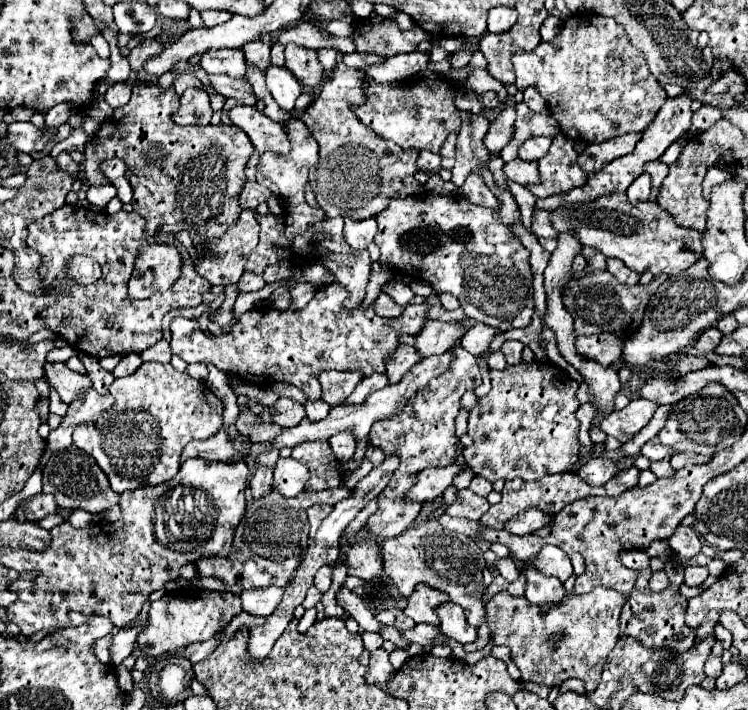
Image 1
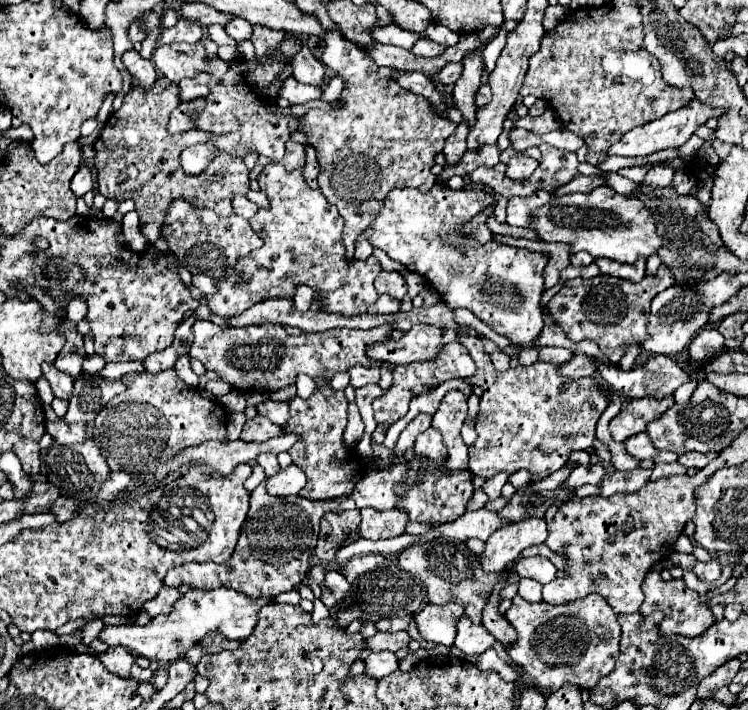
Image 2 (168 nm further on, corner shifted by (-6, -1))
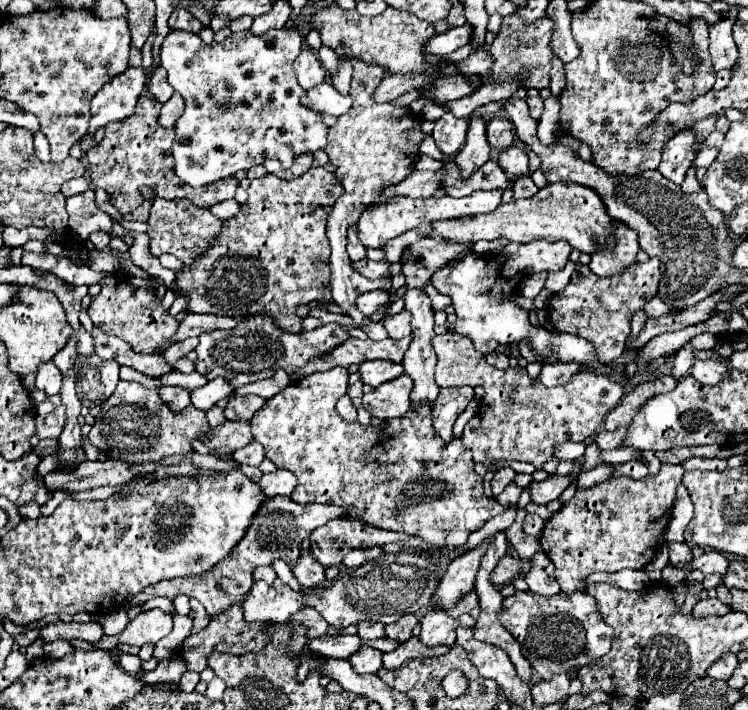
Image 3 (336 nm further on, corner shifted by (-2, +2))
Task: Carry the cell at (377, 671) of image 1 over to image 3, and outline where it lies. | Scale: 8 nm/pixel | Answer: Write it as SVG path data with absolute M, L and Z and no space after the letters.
M362 647L350 657L350 663L356 673L376 673L382 667L382 651L374 647Z

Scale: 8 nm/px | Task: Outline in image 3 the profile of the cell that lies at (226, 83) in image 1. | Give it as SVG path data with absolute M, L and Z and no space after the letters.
M156 67L150 75L150 81L148 81L148 91L152 97L156 97L160 103L168 101L174 93L174 89L170 87L170 83L166 81L164 73L162 73L162 67Z

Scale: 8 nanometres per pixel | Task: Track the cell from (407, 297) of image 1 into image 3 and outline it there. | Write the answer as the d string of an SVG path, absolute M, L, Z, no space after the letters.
M362 259L354 263L356 271L368 279L384 279L390 277L390 265L386 261L370 261L370 259Z

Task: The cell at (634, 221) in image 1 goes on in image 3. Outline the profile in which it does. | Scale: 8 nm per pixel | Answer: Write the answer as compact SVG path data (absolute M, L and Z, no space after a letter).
M550 183L528 199L502 203L492 213L436 221L430 237L438 241L448 239L462 243L476 243L480 239L494 241L500 237L506 237L508 241L516 243L530 243L538 239L568 241L572 249L592 255L594 251L598 251L598 247L614 247L614 225L616 221L606 215L602 199L598 199L598 193L590 191L590 187L582 187L578 183Z

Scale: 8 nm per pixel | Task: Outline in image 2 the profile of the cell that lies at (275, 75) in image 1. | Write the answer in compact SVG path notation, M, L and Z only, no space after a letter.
M292 76L284 82L282 88L282 98L286 98L290 104L304 104L310 100L318 100L322 98L322 88L318 86L308 86L308 84L300 84L298 80L294 80Z

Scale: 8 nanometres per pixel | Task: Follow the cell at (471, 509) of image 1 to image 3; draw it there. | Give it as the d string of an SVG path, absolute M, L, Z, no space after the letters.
M510 483L498 497L496 497L496 501L500 503L500 505L506 505L506 503L516 503L518 501L518 497L520 497L520 493L522 493L522 489L520 487L516 487L514 483Z

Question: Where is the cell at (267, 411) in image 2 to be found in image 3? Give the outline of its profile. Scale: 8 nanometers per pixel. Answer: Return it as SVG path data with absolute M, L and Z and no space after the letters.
M236 395L230 399L230 403L226 405L226 417L232 421L250 421L254 417L256 411L260 411L266 405L266 399L258 397L258 395Z

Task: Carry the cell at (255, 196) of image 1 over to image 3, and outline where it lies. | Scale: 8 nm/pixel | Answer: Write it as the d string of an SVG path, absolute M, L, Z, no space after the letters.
M230 199L230 201L222 201L222 203L218 203L218 205L214 205L214 207L210 207L210 211L216 215L216 217L220 217L220 219L230 219L230 217L234 217L234 215L238 215L238 207L242 207L236 199Z

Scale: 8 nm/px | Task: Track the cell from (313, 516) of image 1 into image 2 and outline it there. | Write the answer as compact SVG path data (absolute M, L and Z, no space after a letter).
M342 512L342 514L326 514L320 524L320 536L316 544L316 556L324 564L332 564L336 552L360 538L360 512Z

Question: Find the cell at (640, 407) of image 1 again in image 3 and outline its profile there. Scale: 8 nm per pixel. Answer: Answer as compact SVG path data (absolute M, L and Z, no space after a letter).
M670 375L658 377L656 381L648 381L648 383L640 383L634 389L630 389L620 403L614 407L614 411L608 413L604 427L608 431L616 431L618 427L628 427L634 419L634 415L640 411L640 407L654 395L662 393L662 391L672 391L676 387L676 379Z

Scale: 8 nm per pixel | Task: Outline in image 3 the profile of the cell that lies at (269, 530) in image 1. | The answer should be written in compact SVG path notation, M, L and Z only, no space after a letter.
M276 495L274 499L264 499L258 513L254 513L252 525L248 527L246 535L240 539L234 551L230 551L230 555L222 559L222 563L214 565L210 571L202 575L192 575L186 579L170 579L170 581L150 585L138 595L134 595L134 599L130 599L128 605L140 605L158 595L174 599L176 593L184 593L184 595L196 597L206 607L208 615L218 615L226 607L232 607L234 603L242 603L242 599L248 595L254 583L256 567L272 565L276 559L282 559L286 565L294 567L294 563L298 561L300 543L306 537L310 537L310 533L316 527L328 523L330 519L338 519L342 515L346 515L346 507L342 509L342 507L330 507L330 505L320 505L320 503L302 505L302 503L294 503L290 497L280 497L280 495Z

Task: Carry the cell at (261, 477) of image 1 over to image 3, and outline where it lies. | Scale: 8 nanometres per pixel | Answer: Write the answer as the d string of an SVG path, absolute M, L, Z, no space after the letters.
M252 441L250 445L234 451L232 457L234 457L234 461L240 463L240 465L242 465L242 463L246 463L246 465L260 465L266 455L264 455L264 451L262 451L262 445L256 443L256 441Z

